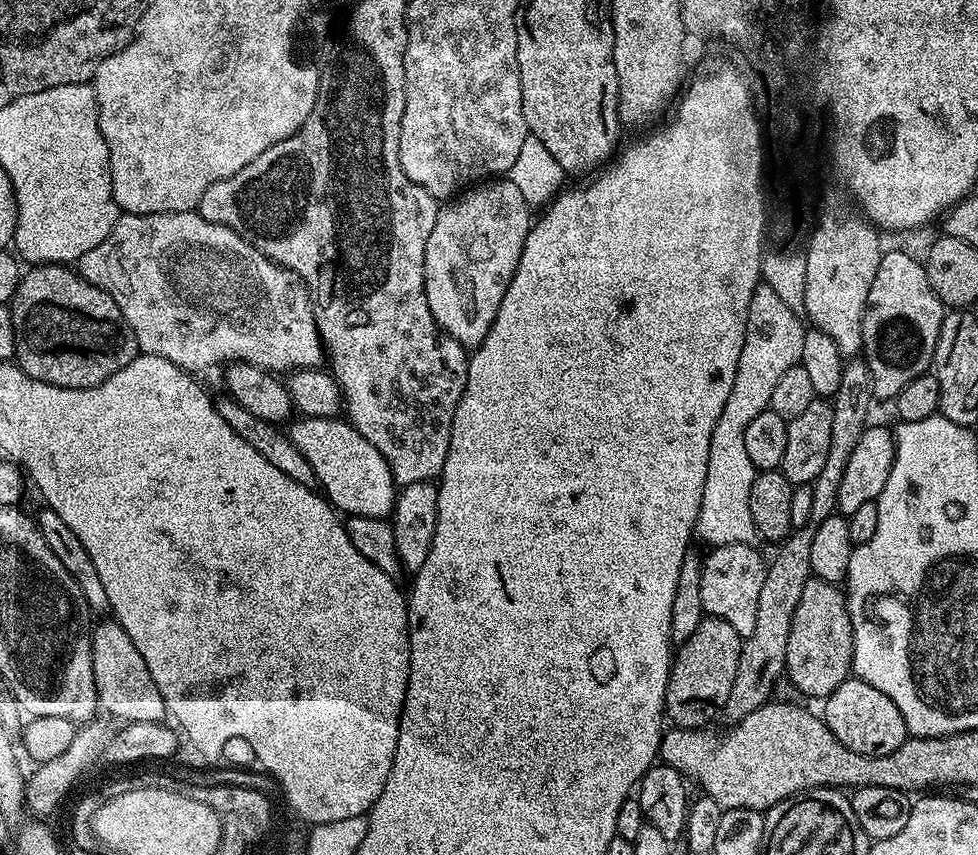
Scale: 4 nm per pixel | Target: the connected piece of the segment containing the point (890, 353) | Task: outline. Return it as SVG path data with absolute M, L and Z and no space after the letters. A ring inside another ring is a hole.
M885 251L878 262L878 274L874 274L874 286L870 286L868 305L864 311L864 317L862 318L862 342L864 343L862 358L870 366L872 391L877 397L879 397L879 399L881 396L882 399L891 401L899 392L906 390L906 386L910 386L910 382L914 382L914 378L925 375L925 373L933 367L932 359L936 353L936 347L938 346L938 334L940 333L940 327L942 326L945 315L946 306L934 294L934 290L930 286L928 275L926 274L923 263L921 263L919 259L916 261L915 258L908 252Z

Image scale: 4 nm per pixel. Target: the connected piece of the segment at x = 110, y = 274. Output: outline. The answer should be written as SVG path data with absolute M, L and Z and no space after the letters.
M199 211L163 212L145 216L122 214L117 218L114 230L110 230L107 240L98 242L94 250L82 254L78 262L78 271L83 280L88 280L106 294L110 294L110 298L114 298L118 310L122 310L124 321L134 334L137 349L143 355L166 358L166 362L174 362L174 366L183 368L185 372L201 374L200 372L214 367L215 364L227 366L236 363L237 360L265 368L273 374L287 374L296 371L297 368L318 368L325 363L324 344L320 341L316 319L312 313L312 297L303 280L295 276L290 269L284 268L281 264L275 264L273 260L268 260L266 254L259 252L244 236L238 235L226 226L202 218Z

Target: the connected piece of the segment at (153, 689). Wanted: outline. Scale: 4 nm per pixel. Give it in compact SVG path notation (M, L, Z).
M112 618L97 628L95 625L91 634L94 686L100 708L117 716L120 722L161 723L168 716L168 707L158 686L154 686L154 678L150 678L150 670L146 670L146 662L142 662L142 654L138 654L138 646L130 642L130 634L126 634L126 630Z

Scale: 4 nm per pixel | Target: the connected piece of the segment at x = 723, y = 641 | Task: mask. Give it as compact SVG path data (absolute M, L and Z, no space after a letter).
M706 618L675 649L668 675L664 710L667 719L677 728L704 728L727 706L731 686L738 669L742 637L730 622Z

